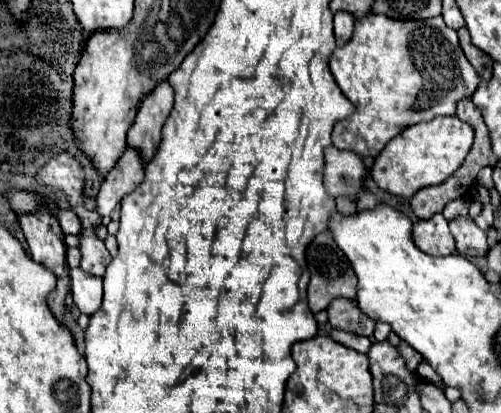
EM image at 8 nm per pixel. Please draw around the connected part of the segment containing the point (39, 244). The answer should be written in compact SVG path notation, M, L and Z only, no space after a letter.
M48 200L48 206L42 208L40 212L34 212L34 214L22 214L18 216L20 218L20 226L22 226L22 232L24 232L24 238L28 242L28 248L30 248L30 256L34 262L40 262L42 266L46 266L48 270L52 270L58 278L58 286L54 288L52 296L48 298L48 304L50 304L50 310L52 314L62 320L64 314L66 314L66 306L64 306L64 300L66 300L66 294L70 292L70 276L68 276L68 264L66 264L66 244L64 244L64 232L54 216L54 202Z

